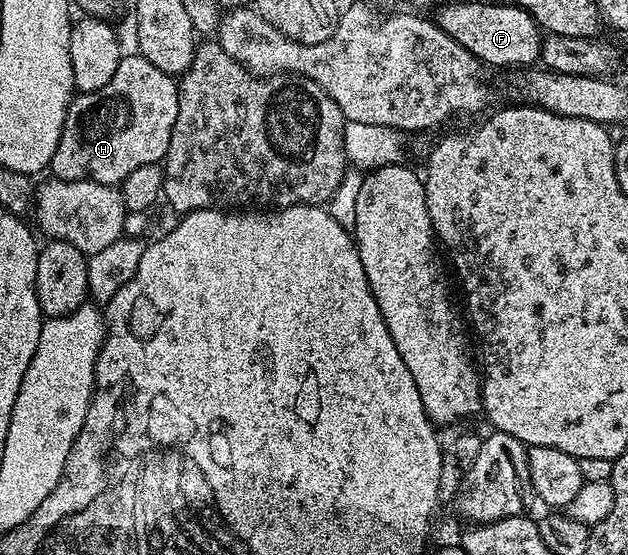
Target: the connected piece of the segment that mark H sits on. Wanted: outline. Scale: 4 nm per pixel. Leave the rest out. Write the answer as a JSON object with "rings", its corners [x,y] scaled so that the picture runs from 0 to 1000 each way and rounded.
{"rings":[[[218,94],[202,95],[193,108],[191,115],[185,123],[183,133],[178,137],[178,144],[172,144],[172,151],[166,151],[166,159],[159,159],[153,166],[140,166],[139,169],[126,168],[123,175],[116,178],[105,204],[105,214],[102,216],[102,231],[99,232],[99,243],[96,245],[96,259],[89,259],[89,274],[83,281],[76,306],[84,319],[100,321],[104,328],[158,328],[167,335],[186,337],[201,319],[210,310],[217,310],[217,303],[225,299],[244,299],[256,294],[264,283],[268,274],[268,259],[271,258],[271,247],[274,245],[274,231],[280,223],[280,202],[283,200],[283,148],[279,146],[272,135],[255,130],[255,123],[248,123],[248,115],[242,115],[228,105],[225,97]]]}

